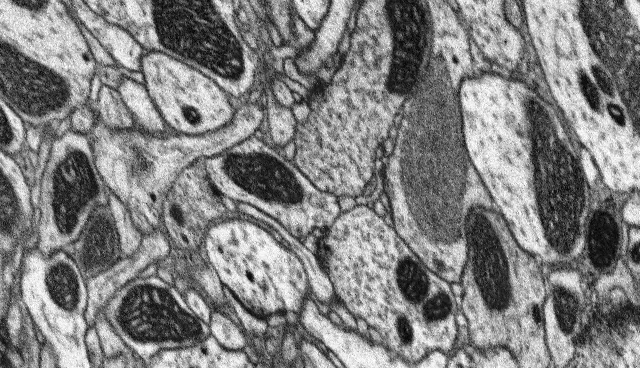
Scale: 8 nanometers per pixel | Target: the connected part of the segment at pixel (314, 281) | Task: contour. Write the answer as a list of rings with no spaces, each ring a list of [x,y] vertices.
[[[237,202],[236,206],[241,213],[263,221],[271,229],[282,235],[285,243],[288,243],[291,250],[305,263],[306,277],[309,279],[310,293],[314,300],[329,305],[335,297],[333,285],[325,274],[319,259],[304,247],[302,239],[292,235],[292,232],[285,225],[258,207],[246,202]]]

